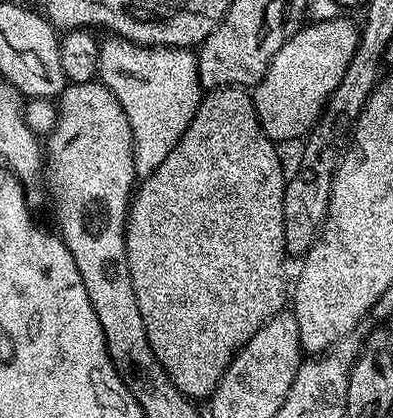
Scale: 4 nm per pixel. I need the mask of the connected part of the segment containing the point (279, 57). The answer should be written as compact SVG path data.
M329 19L323 23L311 22L309 24L311 27L300 26L298 31L280 46L279 52L272 57L262 79L252 87L256 117L264 133L274 144L283 145L282 143L290 143L298 138L301 140L309 135L314 124L318 122L318 117L330 99L331 93L336 90L338 82L342 80L346 66L354 56L356 27L350 23L341 23L338 19Z

